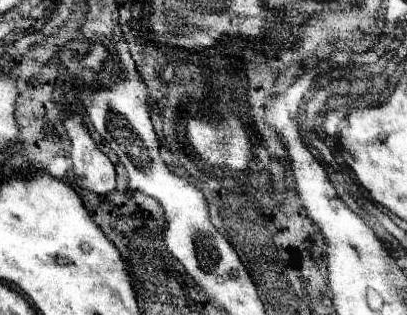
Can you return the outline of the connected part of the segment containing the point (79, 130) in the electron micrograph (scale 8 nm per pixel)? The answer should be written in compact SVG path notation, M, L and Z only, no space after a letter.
M73 112L63 118L63 126L71 140L71 160L75 182L93 194L107 196L117 186L117 172L113 162L97 148L91 132L87 130L83 116Z

